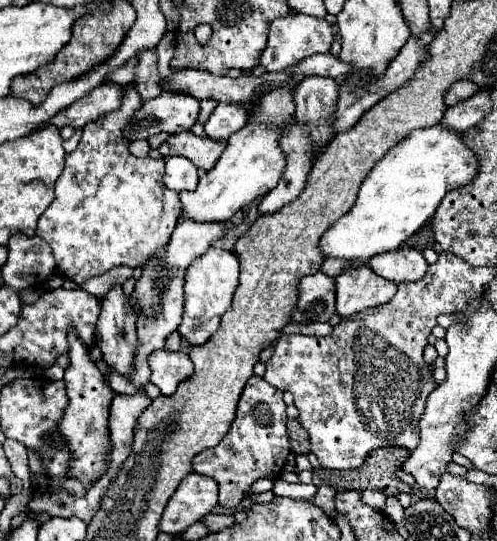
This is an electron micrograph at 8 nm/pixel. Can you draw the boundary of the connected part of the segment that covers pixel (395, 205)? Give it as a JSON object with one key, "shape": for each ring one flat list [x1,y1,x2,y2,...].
{"shape":[[436,124,432,128,420,128,412,130,408,138,398,142,366,176,366,180,360,186,358,200,352,206,352,210,336,220,332,228,322,236,320,248,330,258,364,258,370,260,376,254,384,254,390,250,396,250,404,240,408,240,440,206,442,198,456,190,466,186,478,172,478,158,472,154,472,150,464,144,462,134,456,134,454,130,448,130,444,124]]}

